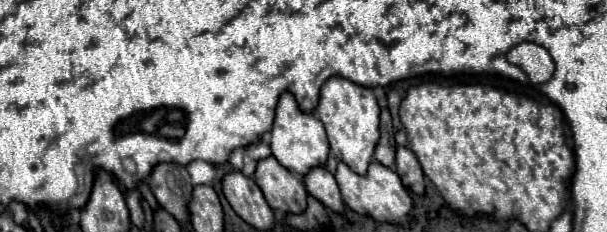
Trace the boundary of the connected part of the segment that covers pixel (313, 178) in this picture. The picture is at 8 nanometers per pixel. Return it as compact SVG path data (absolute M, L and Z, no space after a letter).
M321 166L311 168L311 170L303 176L303 182L305 182L307 192L309 192L313 198L317 198L321 204L325 204L327 208L331 208L333 212L343 212L345 204L343 204L339 186L337 186L337 182L335 182L335 176L333 176L331 172L327 172L327 170L321 168Z

